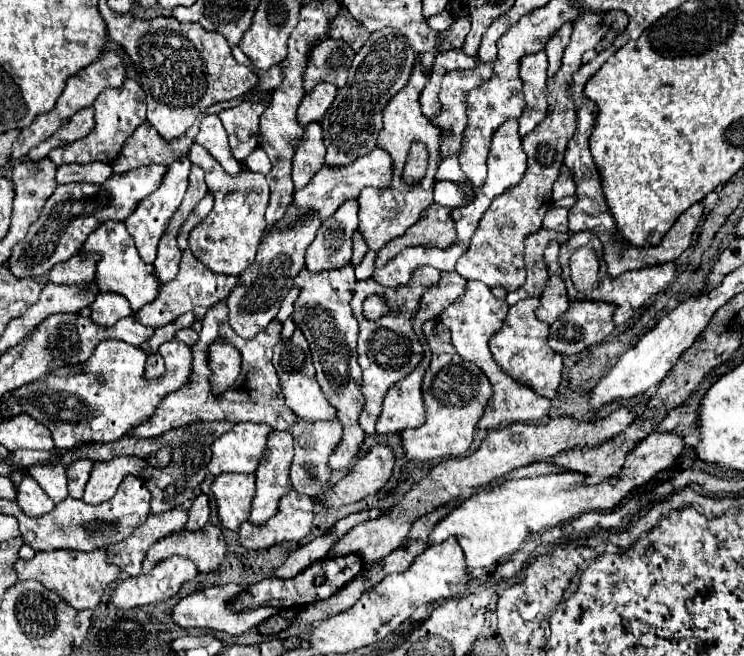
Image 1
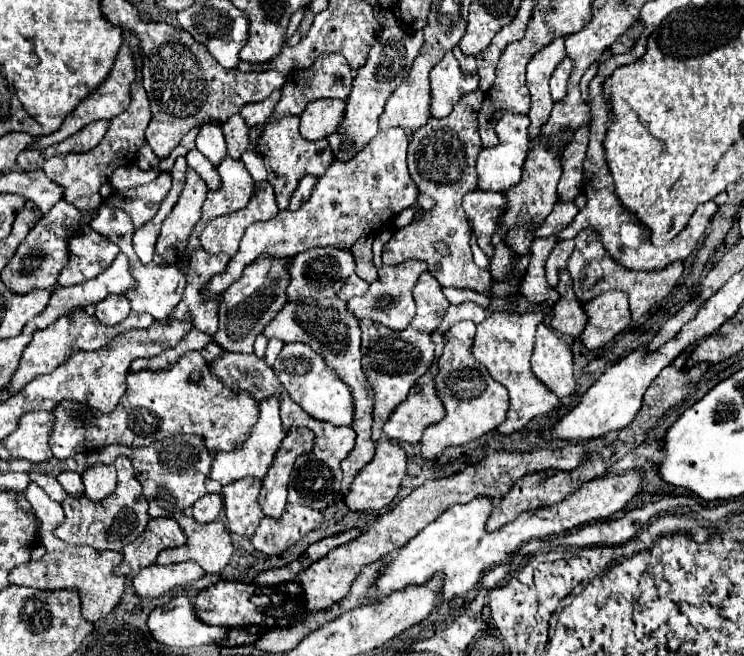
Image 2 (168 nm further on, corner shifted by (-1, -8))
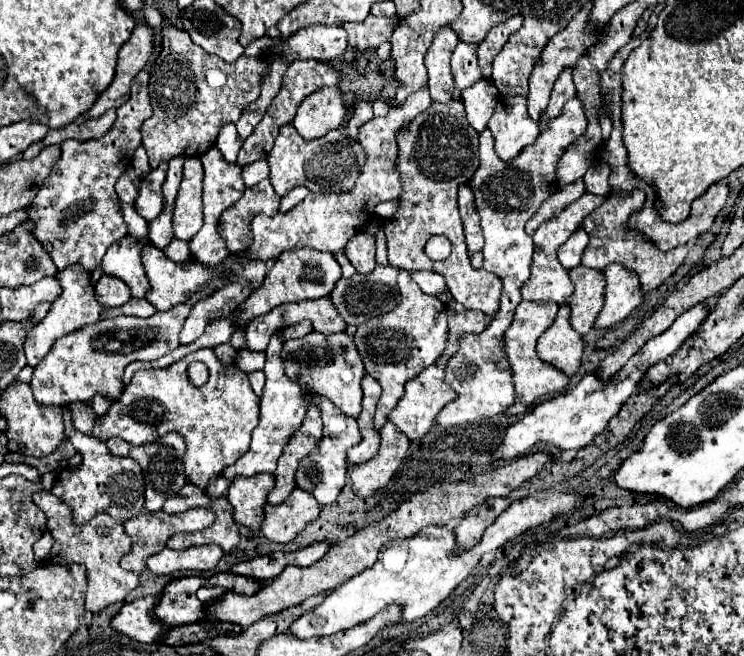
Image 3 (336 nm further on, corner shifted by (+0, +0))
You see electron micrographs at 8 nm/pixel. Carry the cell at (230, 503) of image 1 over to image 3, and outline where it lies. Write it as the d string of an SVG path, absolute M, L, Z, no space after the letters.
M263 472L233 478L233 484L227 492L227 500L233 506L233 520L249 530L259 530L263 522L263 506L273 484L275 476Z

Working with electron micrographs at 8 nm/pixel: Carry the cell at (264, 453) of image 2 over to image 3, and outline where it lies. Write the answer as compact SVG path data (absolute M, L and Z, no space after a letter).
M271 336L271 342L267 346L267 364L265 364L265 388L261 394L261 416L259 416L259 424L253 430L253 440L251 440L251 448L229 468L225 468L221 474L229 480L233 480L235 476L253 476L259 472L275 472L277 468L277 460L285 448L285 444L289 442L289 436L301 426L305 412L307 412L307 404L303 400L303 396L309 394L309 390L303 390L299 384L287 380L285 372L283 372L283 362L281 362L281 346L283 342L277 336Z

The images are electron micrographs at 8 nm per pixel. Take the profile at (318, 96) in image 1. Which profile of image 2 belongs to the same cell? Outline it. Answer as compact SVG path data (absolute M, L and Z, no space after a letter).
M314 100L306 104L306 110L300 116L302 138L308 142L328 138L338 130L344 112L346 112L344 100Z

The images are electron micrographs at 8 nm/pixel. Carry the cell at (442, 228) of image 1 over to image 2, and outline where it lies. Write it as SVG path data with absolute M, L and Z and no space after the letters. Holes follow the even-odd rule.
M476 90L458 104L454 104L454 110L446 118L428 120L426 126L416 130L412 134L410 146L408 146L408 168L414 184L418 186L420 194L428 194L436 204L432 210L428 210L418 222L412 222L392 234L392 238L386 242L382 260L388 266L396 266L402 260L420 260L426 262L428 272L440 282L440 286L452 286L452 288L468 288L474 292L484 294L486 298L492 298L492 276L488 270L482 270L474 264L472 252L470 252L470 224L466 220L466 214L462 212L462 196L466 192L476 190L478 186L478 174L476 174L476 158L482 150L482 142L478 136L478 110L484 100L484 92ZM442 240L450 246L450 256L440 256L434 250L434 242Z

